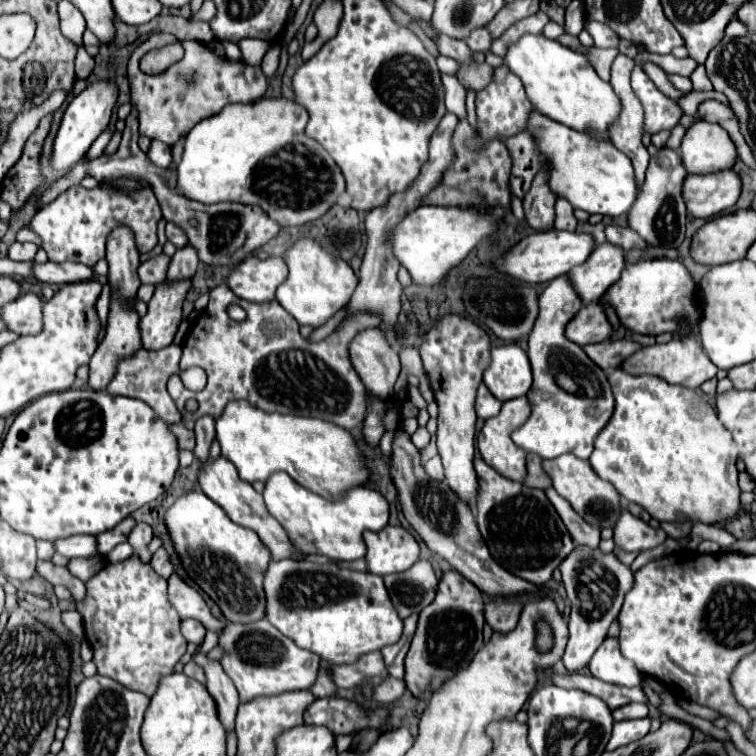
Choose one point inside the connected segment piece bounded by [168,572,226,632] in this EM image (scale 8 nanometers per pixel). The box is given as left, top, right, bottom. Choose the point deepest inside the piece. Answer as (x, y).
(188, 601)

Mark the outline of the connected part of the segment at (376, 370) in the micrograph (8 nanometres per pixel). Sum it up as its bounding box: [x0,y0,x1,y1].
[350,328,400,400]

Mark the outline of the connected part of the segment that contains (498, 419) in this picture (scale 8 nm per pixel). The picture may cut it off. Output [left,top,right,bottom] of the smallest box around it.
[478,396,530,482]

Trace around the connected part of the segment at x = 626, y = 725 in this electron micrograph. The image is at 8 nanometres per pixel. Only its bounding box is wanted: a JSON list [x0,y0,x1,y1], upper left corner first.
[608,718,650,750]

